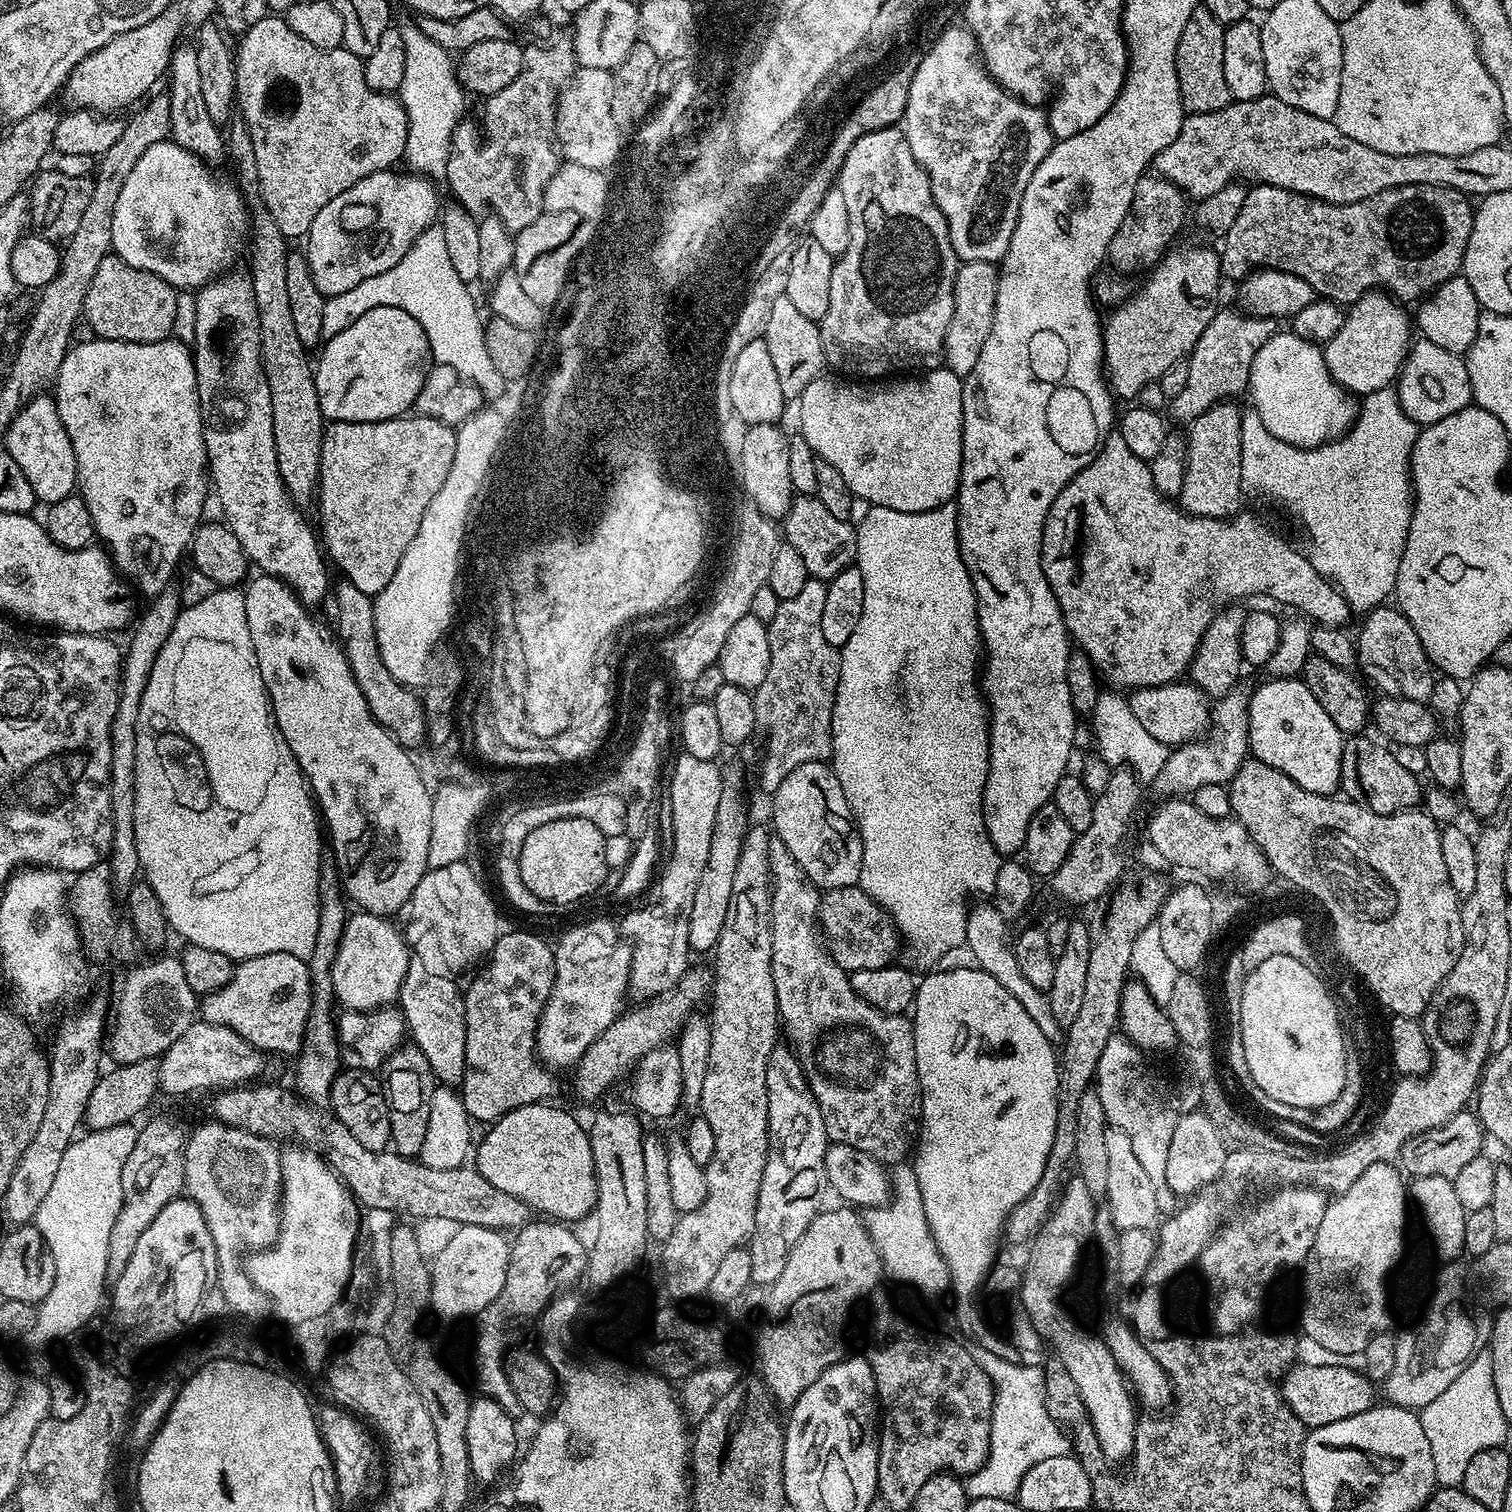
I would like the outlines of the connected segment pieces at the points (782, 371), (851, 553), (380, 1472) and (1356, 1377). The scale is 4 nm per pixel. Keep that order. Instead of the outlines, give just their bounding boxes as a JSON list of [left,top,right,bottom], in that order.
[[762,295,826,402],[782,494,856,582],[316,1405,386,1503],[1282,1363,1378,1430]]

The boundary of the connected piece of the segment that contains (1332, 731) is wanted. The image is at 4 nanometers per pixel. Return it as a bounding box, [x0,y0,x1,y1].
[1248,678,1346,796]

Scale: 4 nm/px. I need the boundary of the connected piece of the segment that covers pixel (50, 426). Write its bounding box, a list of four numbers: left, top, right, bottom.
[6,399,77,506]

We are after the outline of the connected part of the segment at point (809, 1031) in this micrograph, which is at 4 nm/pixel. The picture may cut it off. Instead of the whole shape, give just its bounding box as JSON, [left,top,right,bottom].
[768,843,920,1162]

